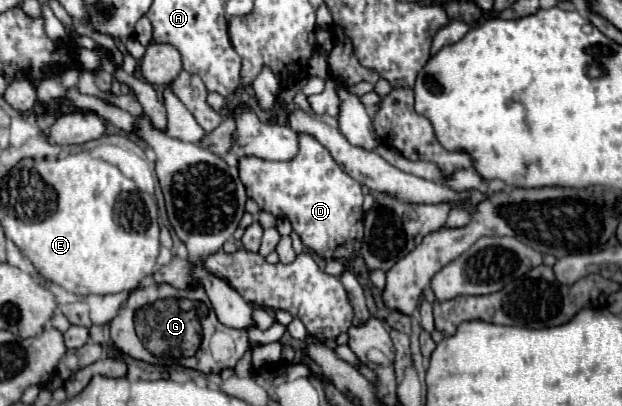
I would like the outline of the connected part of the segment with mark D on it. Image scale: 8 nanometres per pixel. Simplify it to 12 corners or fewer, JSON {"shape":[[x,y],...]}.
{"shape":[[300,134],[288,162],[240,158],[260,210],[326,260],[352,260],[362,186]]}

